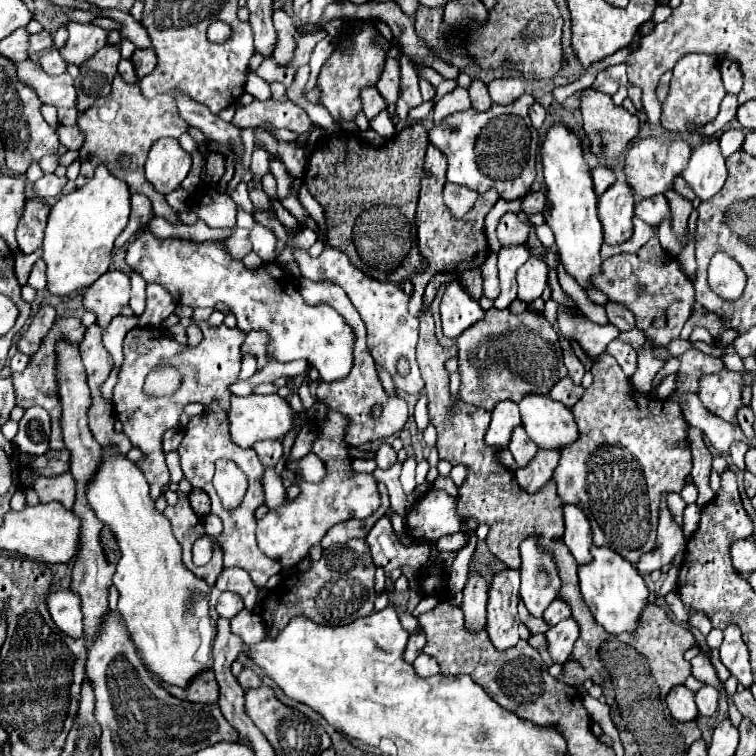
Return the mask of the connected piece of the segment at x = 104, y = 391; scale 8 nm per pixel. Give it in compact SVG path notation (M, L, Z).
M112 362L112 372L109 378L102 384L100 391L106 402L112 401L112 393L118 379L119 368Z

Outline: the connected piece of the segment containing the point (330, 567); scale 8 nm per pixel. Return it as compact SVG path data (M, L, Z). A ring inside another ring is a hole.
M356 538L348 540L346 544L336 544L332 548L326 548L322 558L312 564L308 572L298 572L286 576L264 600L262 600L262 620L266 626L266 632L270 638L276 638L290 622L294 616L308 616L308 620L322 624L322 626L346 626L358 618L366 618L374 612L374 600L376 600L376 590L374 590L374 562L370 556L370 548L366 538Z

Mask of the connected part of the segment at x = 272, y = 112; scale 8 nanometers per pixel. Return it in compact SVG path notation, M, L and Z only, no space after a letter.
M254 100L252 104L236 110L232 122L238 128L244 128L244 126L256 128L256 126L272 124L274 128L286 128L296 134L308 134L310 126L312 126L308 114L290 100L286 100L286 102Z

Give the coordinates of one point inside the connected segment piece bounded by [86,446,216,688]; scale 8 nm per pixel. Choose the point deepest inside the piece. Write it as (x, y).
(167, 609)

